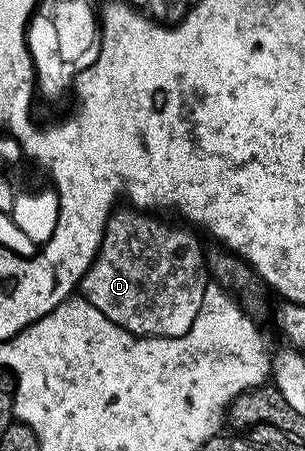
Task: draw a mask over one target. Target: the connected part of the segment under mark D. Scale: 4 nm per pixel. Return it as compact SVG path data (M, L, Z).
M141 210L128 211L114 211L105 223L105 230L99 236L101 245L97 248L97 257L89 269L84 269L81 277L80 295L91 302L99 314L111 318L111 322L136 336L175 338L187 334L187 330L191 330L191 322L195 322L203 306L207 283L206 253L201 253L201 244L192 236L194 233L188 227L172 228L156 220L153 217L156 215Z

